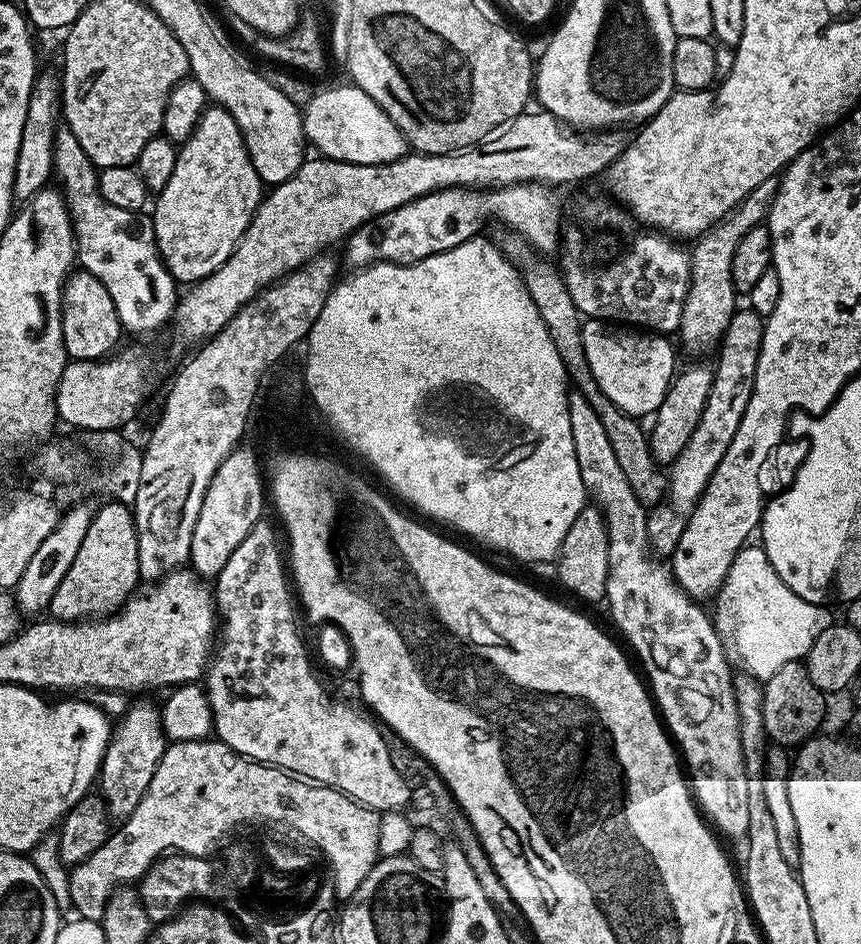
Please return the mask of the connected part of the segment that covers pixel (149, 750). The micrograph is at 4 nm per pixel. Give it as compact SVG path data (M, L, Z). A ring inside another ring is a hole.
M136 704L115 725L108 749L104 752L104 760L100 764L98 777L98 795L104 801L108 815L113 821L123 822L138 806L142 794L146 794L146 786L150 786L150 778L154 778L154 770L158 770L159 760L162 759L166 747L164 721L159 707L152 704Z

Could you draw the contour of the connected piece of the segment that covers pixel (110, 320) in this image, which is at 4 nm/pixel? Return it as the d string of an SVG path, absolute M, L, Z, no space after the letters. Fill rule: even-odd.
M76 270L69 275L64 281L60 313L62 338L72 360L98 360L107 357L121 343L119 340L120 336L122 337L122 329L118 314L114 310L114 302L110 302L106 286L102 286L102 282L94 278L94 274Z

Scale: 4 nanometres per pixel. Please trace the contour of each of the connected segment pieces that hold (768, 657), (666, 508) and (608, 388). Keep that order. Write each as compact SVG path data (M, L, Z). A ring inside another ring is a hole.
M745 546L740 549L740 553L737 554L737 556L734 558L734 562L732 563L732 565L730 566L730 570L726 574L726 578L724 579L724 584L721 585L719 591L716 593L714 597L714 605L716 604L716 612L714 611L714 623L721 637L723 637L723 639L727 641L727 643L730 645L730 652L731 655L734 657L734 660L735 660L734 655L736 655L737 662L740 663L742 667L744 667L741 669L743 669L743 671L747 673L747 675L751 676L753 680L758 680L763 682L768 680L770 678L770 674L774 674L775 672L777 672L777 670L779 670L780 667L786 666L786 662L794 662L795 660L803 661L805 657L807 657L808 651L810 650L810 646L814 646L814 642L818 642L818 634L822 634L822 630L826 630L828 628L828 625L833 623L834 616L831 616L831 614L828 613L831 611L829 611L829 609L825 607L825 605L815 604L814 602L806 602L806 598L798 598L798 594L794 594L794 590L790 590L790 586L786 586L786 582L782 582L782 578L778 578L778 570L774 570L774 566L770 566L770 558L768 557L768 555L766 555L766 553L764 553L763 547L760 546L755 546L756 548L752 548L752 547L753 546Z
M741 307L730 318L730 326L726 326L724 337L719 340L712 385L706 398L706 406L702 410L702 418L698 418L698 426L694 426L686 446L670 465L666 499L648 512L646 534L651 551L657 557L671 557L678 546L678 538L682 538L682 530L686 530L686 522L692 517L700 495L706 490L718 462L722 462L722 454L726 454L730 442L734 442L738 422L746 410L746 402L750 402L754 386L764 321L765 317L759 316L751 307Z
M591 318L583 321L581 336L586 362L602 394L628 416L651 417L662 402L678 368L676 352L668 341L671 339L664 334L633 330L628 326Z

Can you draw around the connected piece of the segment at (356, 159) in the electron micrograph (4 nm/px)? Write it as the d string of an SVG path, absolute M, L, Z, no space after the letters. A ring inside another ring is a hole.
M347 86L348 88L328 88L320 92L308 105L303 105L304 139L309 145L317 148L321 157L330 160L345 160L351 164L385 164L391 160L398 160L406 152L404 136L390 122L390 118L376 105L374 98L370 98L361 88Z

